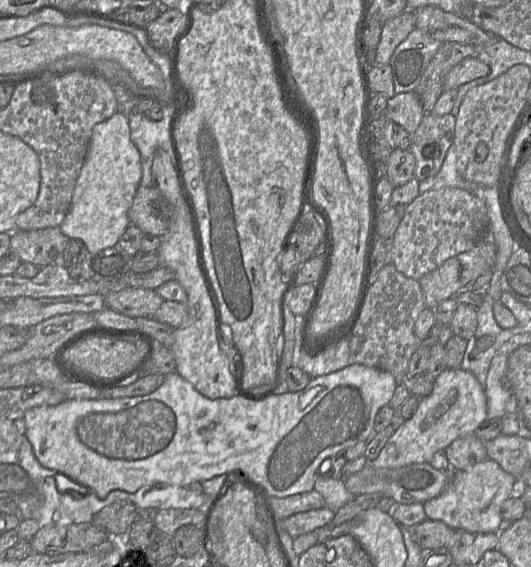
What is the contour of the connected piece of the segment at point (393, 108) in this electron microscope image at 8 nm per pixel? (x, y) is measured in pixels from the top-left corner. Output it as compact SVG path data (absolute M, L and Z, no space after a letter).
M415 92L399 93L388 99L385 114L394 124L402 126L409 134L416 131L425 115Z

